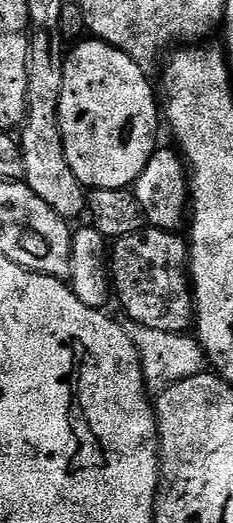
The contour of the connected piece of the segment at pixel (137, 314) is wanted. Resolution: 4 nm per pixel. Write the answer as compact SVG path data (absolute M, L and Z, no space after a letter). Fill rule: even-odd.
M145 226L139 232L114 241L109 248L109 275L114 299L119 299L130 323L149 326L149 330L186 333L195 319L195 298L191 294L189 275L189 244L174 231Z

